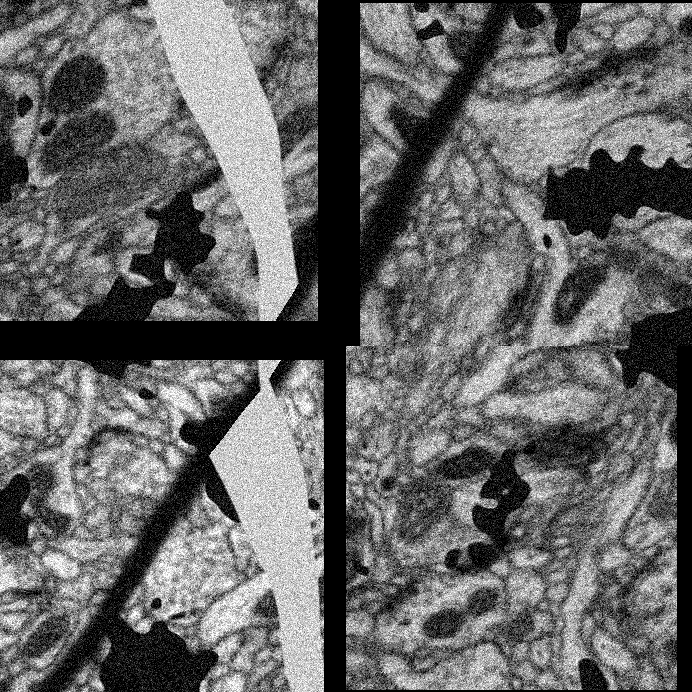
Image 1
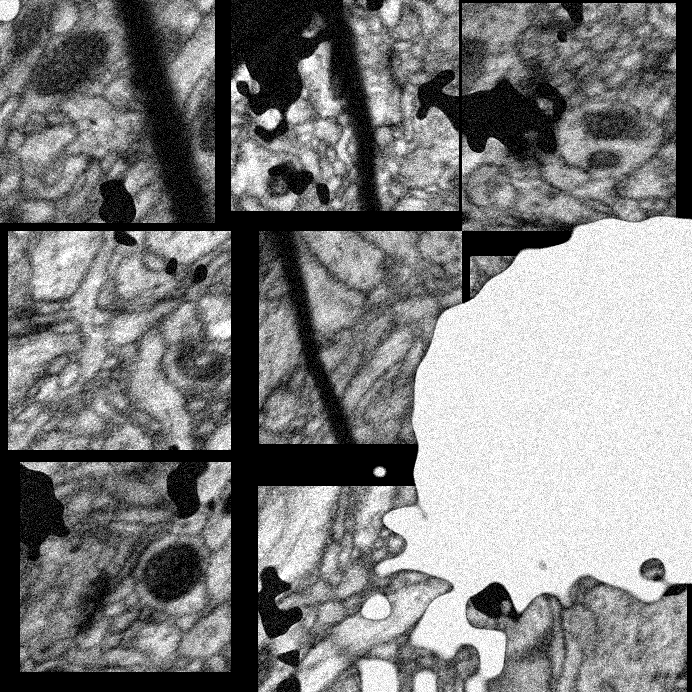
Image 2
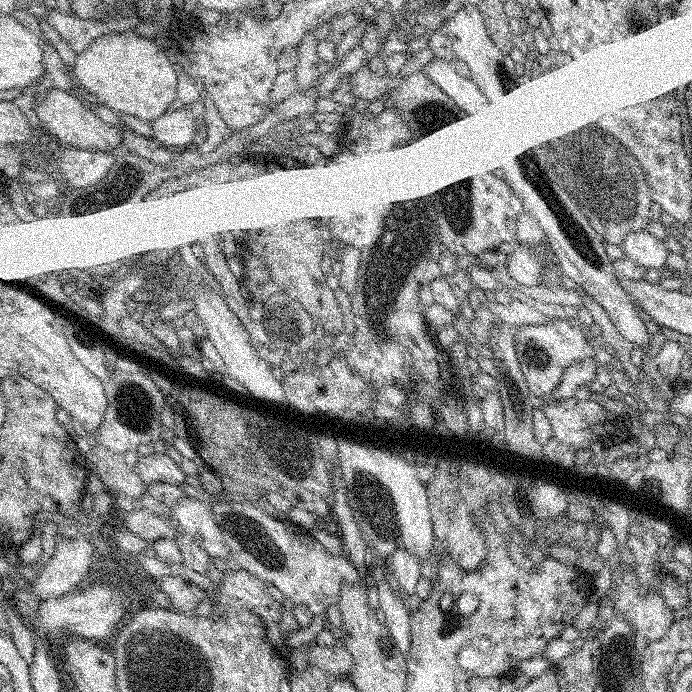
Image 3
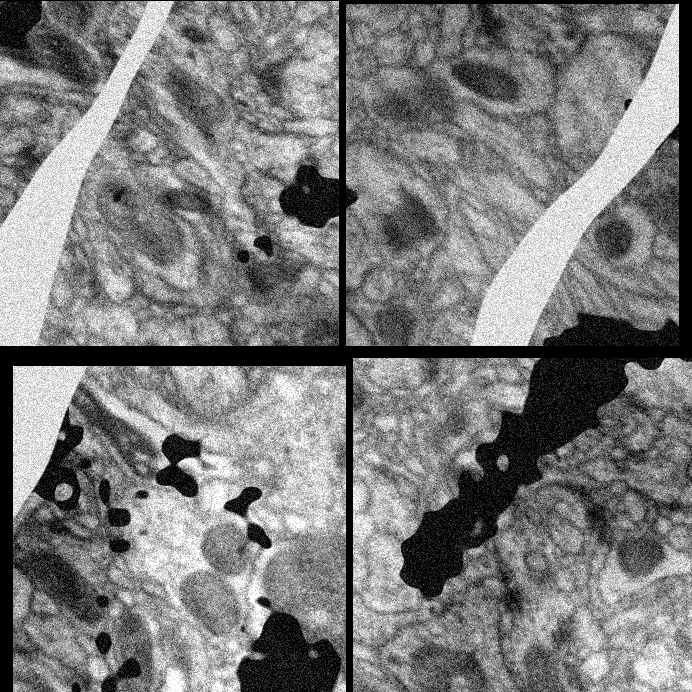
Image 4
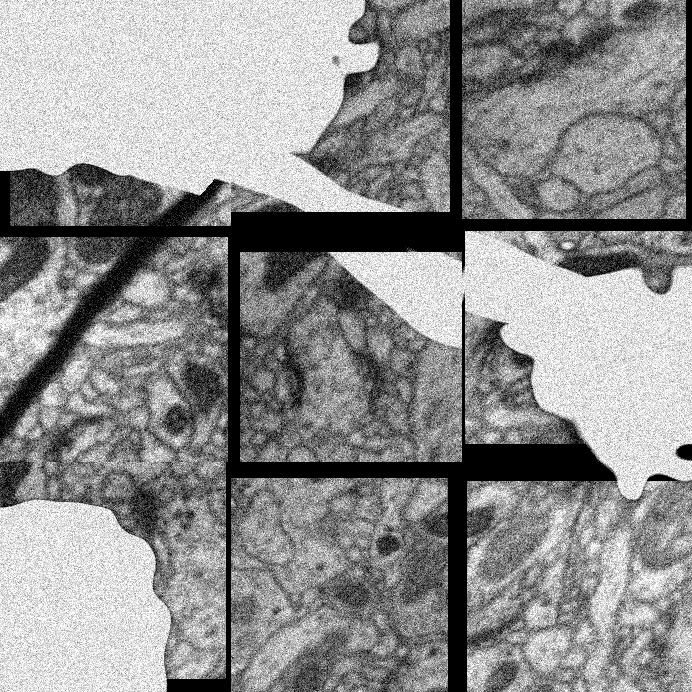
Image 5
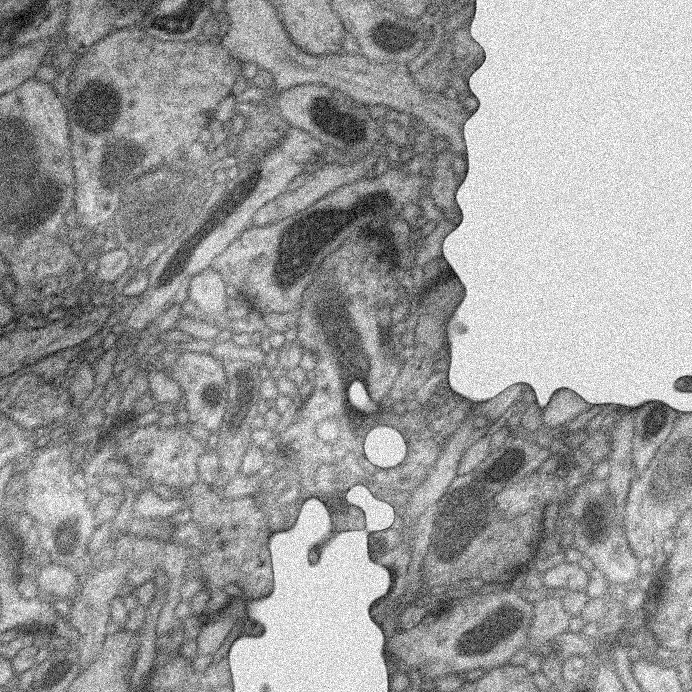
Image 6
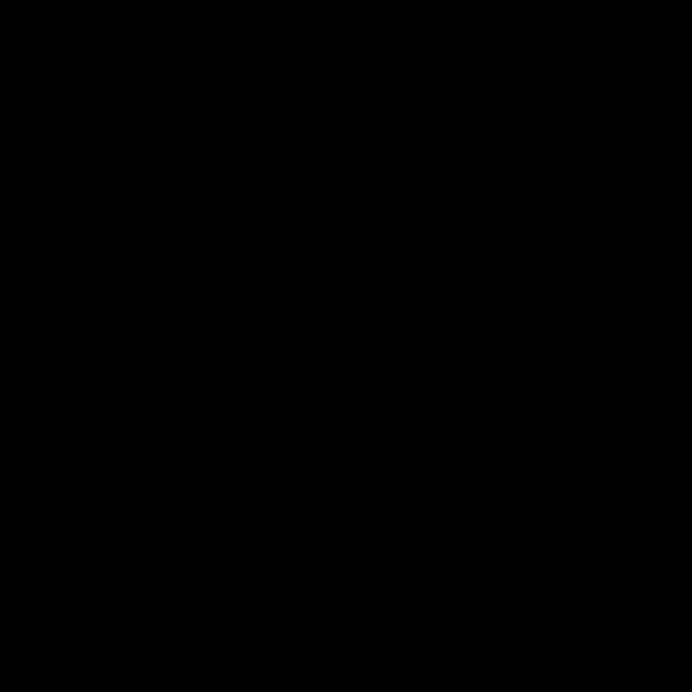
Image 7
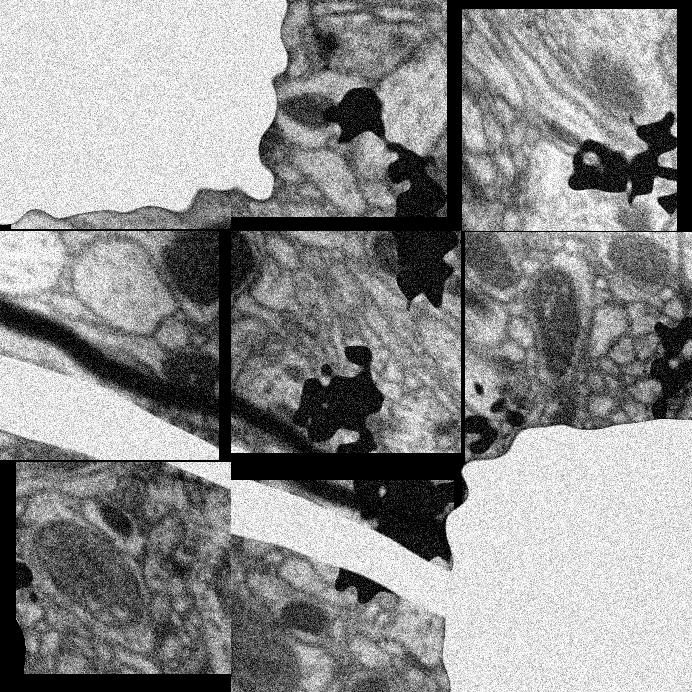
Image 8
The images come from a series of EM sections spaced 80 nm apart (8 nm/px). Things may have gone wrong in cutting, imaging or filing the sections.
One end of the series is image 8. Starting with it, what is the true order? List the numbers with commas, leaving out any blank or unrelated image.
8, 4, 5, 1, 6, 3, 2

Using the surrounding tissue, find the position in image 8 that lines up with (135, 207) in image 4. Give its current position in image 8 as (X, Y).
(236, 629)

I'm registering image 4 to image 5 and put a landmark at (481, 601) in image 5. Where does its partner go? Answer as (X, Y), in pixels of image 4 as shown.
(169, 269)

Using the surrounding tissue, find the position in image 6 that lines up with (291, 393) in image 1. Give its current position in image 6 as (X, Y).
(313, 422)

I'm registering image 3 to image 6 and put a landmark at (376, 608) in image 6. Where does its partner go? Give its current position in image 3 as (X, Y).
(371, 535)

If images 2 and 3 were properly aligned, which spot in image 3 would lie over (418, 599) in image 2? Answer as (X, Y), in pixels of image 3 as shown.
(645, 295)

